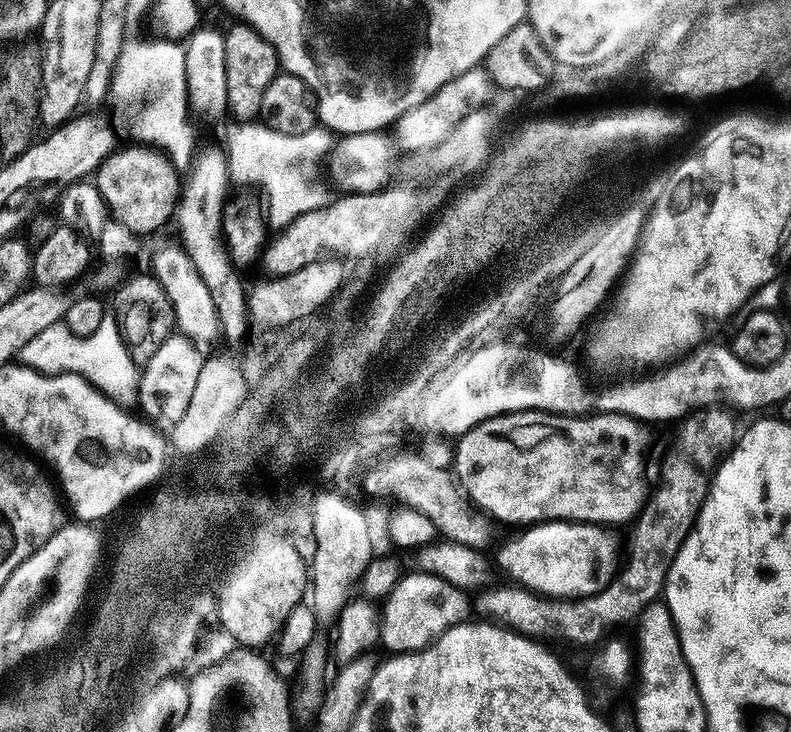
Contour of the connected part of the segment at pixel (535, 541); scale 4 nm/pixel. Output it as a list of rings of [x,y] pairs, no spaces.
[[[550,520],[543,524],[533,524],[531,526],[525,527],[523,529],[524,532],[521,536],[516,536],[513,540],[508,540],[504,545],[500,548],[500,553],[497,554],[496,560],[500,563],[500,568],[505,572],[506,575],[509,576],[509,581],[515,582],[521,589],[527,590],[530,593],[539,594],[544,598],[561,598],[560,596],[576,596],[572,598],[584,598],[580,596],[592,596],[596,591],[607,589],[608,585],[612,583],[614,579],[613,569],[609,569],[606,567],[606,562],[614,561],[616,556],[616,542],[612,538],[611,534],[608,532],[609,529],[607,527],[601,526],[599,524],[577,524],[575,522],[567,522],[564,520]]]

